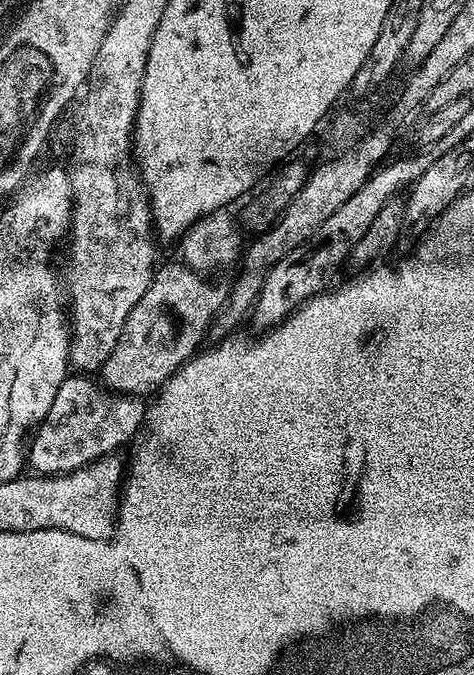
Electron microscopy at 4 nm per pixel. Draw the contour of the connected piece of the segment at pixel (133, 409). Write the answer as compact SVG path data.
M69 374L58 386L46 418L36 425L26 444L26 464L33 473L47 477L66 475L103 456L119 453L123 444L131 445L141 435L146 424L145 401L92 384L92 379L88 374Z

